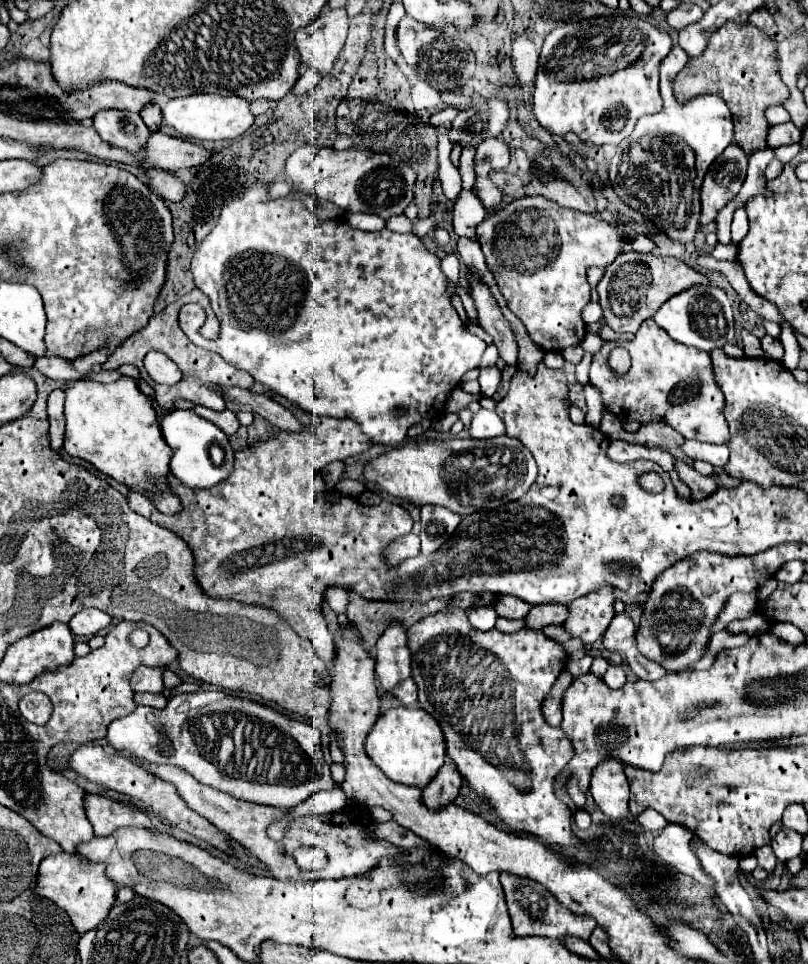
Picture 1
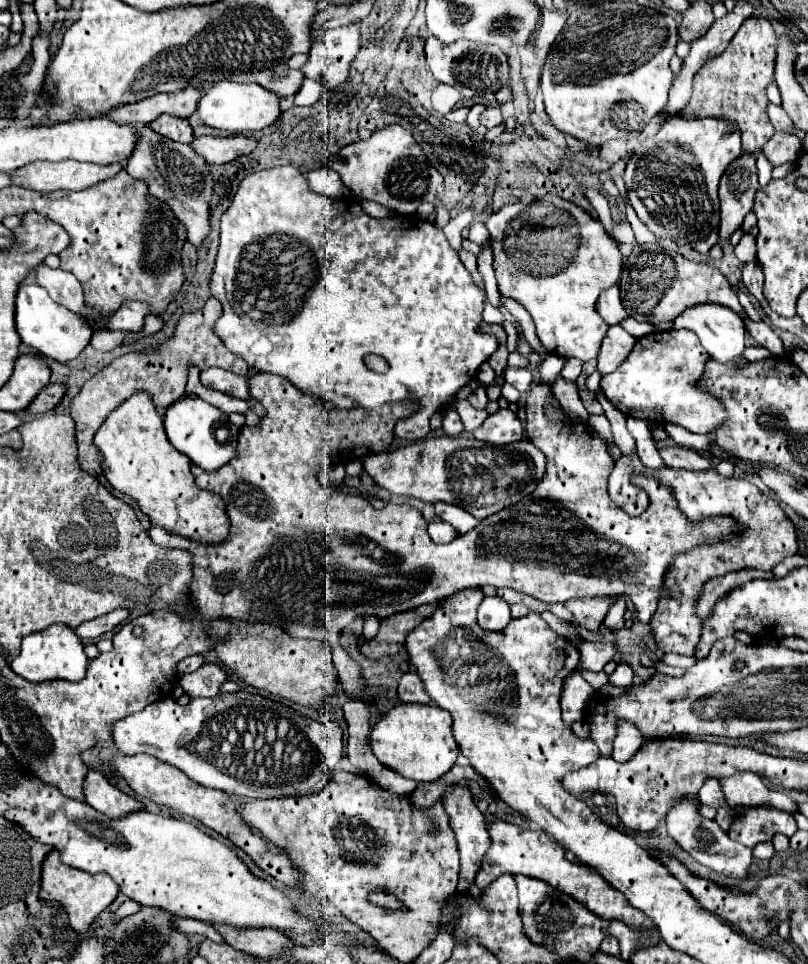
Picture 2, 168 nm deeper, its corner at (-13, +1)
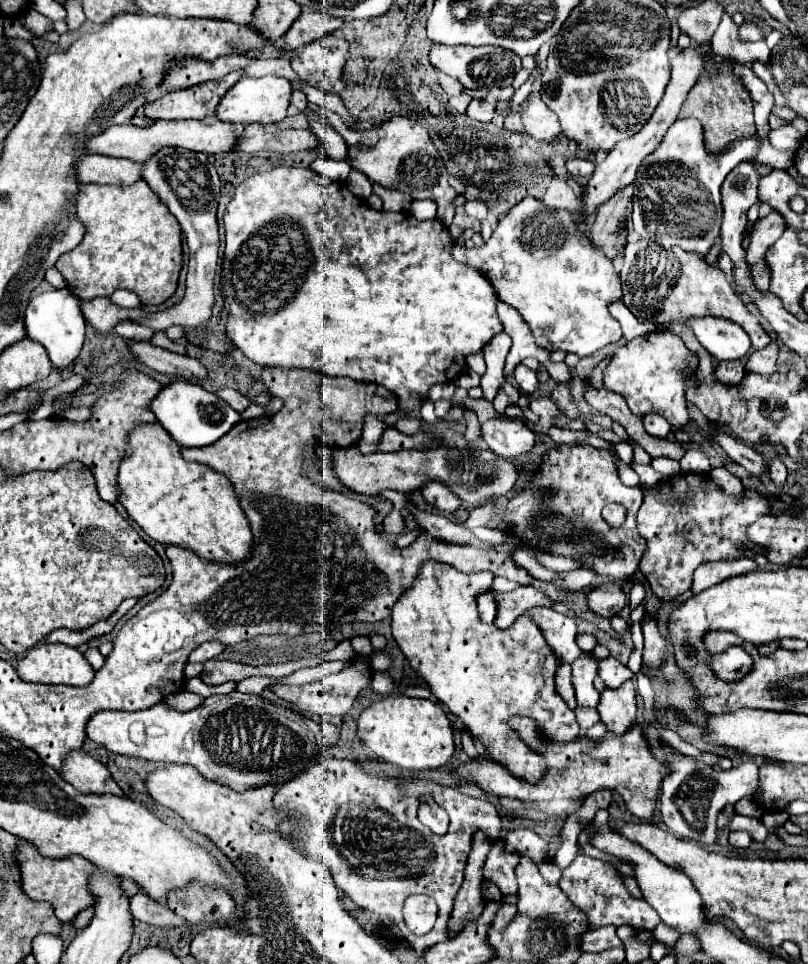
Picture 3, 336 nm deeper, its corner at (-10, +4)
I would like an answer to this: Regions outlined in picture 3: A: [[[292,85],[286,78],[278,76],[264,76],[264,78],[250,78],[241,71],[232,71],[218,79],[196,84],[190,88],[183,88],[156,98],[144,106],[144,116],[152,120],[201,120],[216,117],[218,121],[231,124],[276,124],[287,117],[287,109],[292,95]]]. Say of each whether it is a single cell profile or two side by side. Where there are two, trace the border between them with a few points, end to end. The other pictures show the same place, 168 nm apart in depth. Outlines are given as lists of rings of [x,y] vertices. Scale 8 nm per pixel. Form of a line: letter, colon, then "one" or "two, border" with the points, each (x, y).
A: two, border (243, 76), (223, 94), (215, 108), (215, 115)

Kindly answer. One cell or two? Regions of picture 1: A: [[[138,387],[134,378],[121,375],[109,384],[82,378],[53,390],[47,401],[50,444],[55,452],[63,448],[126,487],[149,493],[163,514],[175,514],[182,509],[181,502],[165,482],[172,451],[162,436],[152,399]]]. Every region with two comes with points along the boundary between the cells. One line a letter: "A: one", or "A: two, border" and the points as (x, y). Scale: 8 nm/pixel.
A: two, border (64, 386), (63, 417), (63, 447)

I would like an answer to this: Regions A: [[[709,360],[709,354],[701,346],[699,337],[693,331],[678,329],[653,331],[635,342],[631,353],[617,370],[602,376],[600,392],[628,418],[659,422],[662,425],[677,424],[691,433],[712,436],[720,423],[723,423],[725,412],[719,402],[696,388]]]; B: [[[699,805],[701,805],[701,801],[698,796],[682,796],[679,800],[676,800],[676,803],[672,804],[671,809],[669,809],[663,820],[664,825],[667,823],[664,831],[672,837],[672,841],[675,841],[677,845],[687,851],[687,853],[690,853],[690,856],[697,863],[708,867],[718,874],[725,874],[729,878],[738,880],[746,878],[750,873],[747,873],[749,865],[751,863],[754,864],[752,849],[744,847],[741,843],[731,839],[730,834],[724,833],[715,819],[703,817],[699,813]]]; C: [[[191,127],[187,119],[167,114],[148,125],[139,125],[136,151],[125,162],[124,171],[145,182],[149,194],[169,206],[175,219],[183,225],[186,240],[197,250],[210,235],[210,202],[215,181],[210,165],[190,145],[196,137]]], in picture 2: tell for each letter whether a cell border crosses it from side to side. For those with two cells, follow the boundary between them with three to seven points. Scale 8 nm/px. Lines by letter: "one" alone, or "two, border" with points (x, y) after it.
A: one
B: one
C: two, border (146, 125), (173, 140), (189, 144)

